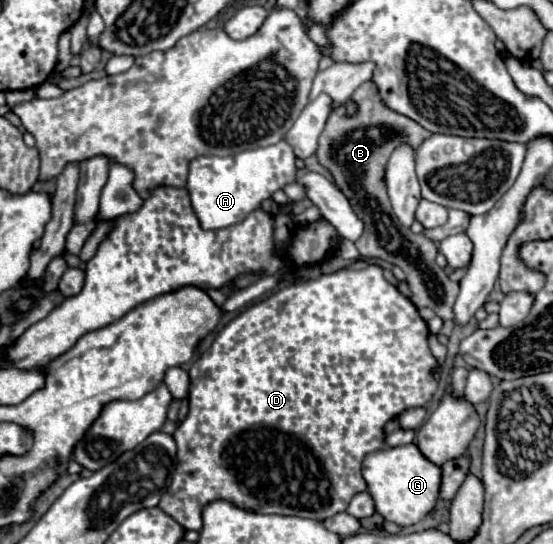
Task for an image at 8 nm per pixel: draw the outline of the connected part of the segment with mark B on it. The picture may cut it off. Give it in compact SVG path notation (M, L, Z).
M371 80L363 82L351 98L359 102L359 114L355 118L347 118L343 108L331 114L323 134L319 136L317 158L331 172L337 188L351 200L351 206L365 222L365 234L363 238L359 238L359 242L355 242L355 246L363 258L379 258L383 262L399 266L407 276L407 284L413 292L411 302L417 308L427 306L439 318L453 320L453 304L459 294L459 284L451 282L447 272L435 264L437 244L423 234L413 234L395 218L383 182L385 164L391 156L391 150L399 142L411 142L411 146L417 148L419 142L431 136L431 132L423 130L423 126L419 126L415 120L387 108L379 96L375 82Z

